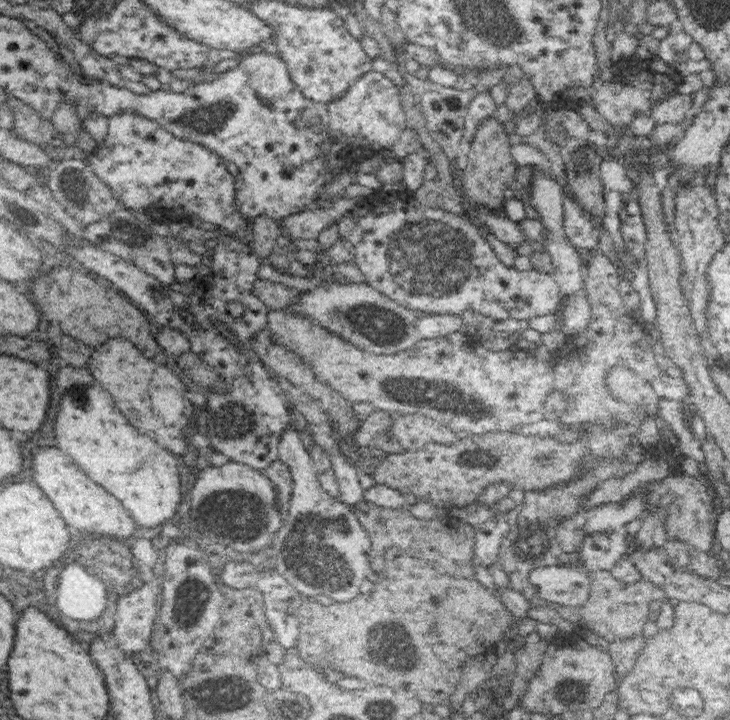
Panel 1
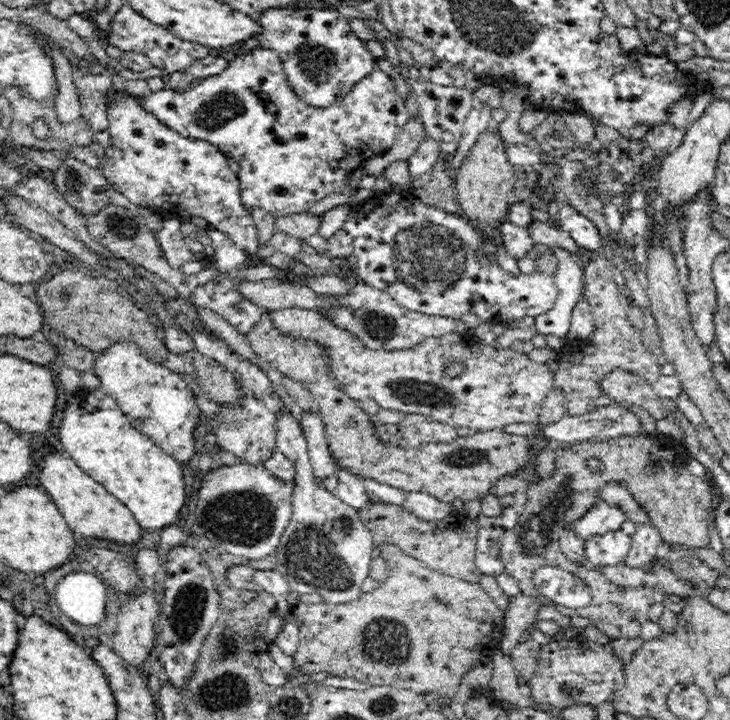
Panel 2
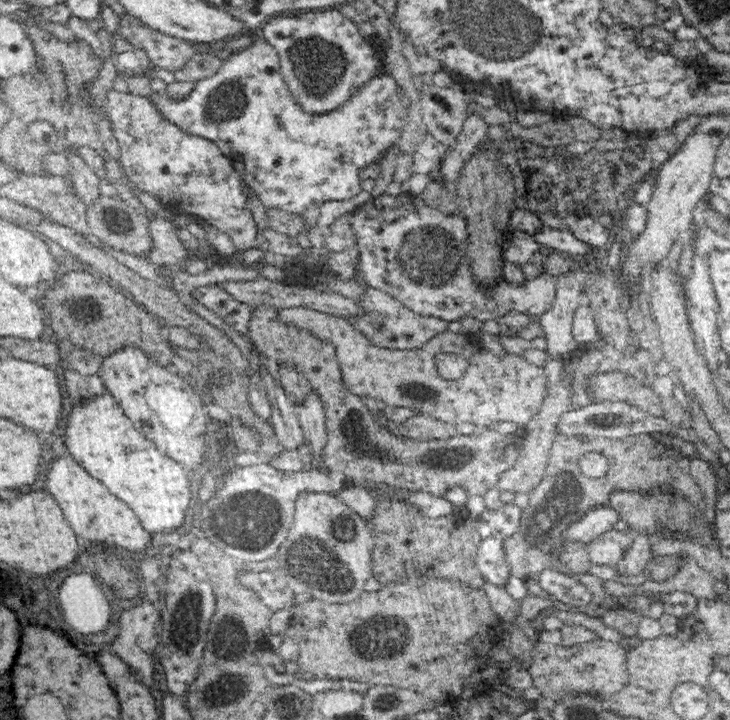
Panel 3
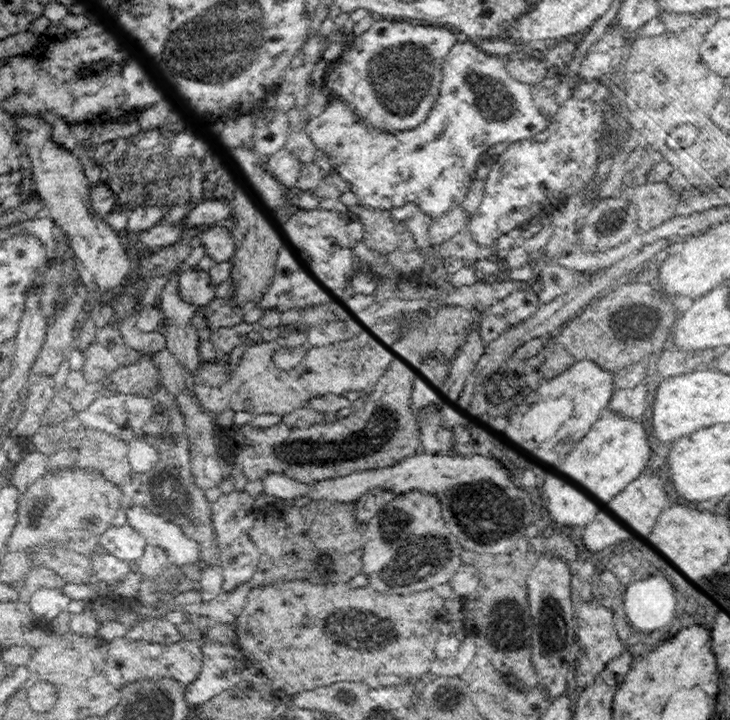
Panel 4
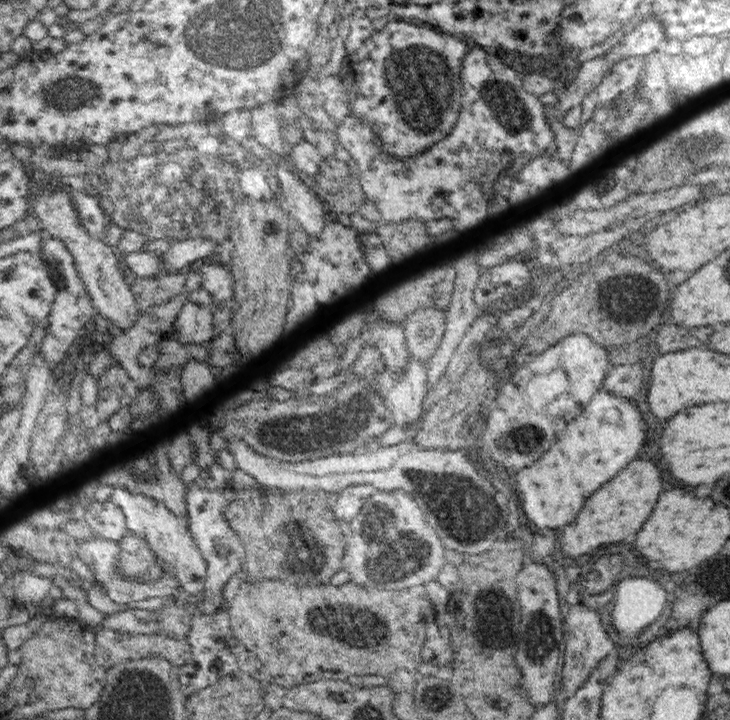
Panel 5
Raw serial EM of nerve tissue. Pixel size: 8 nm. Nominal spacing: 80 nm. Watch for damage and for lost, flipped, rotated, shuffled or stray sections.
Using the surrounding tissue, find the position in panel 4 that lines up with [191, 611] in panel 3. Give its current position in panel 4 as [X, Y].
[546, 603]

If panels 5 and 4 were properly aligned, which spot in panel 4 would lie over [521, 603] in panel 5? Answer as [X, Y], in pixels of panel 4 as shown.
[535, 604]

